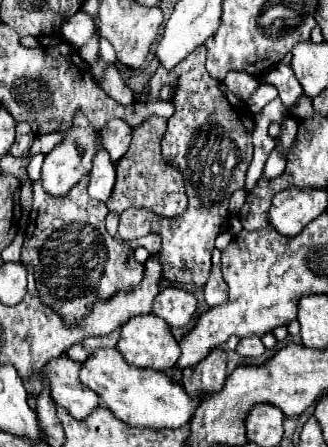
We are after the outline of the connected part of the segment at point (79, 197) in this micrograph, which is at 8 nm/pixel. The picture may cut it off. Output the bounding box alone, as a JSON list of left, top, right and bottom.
[21,177,143,323]

